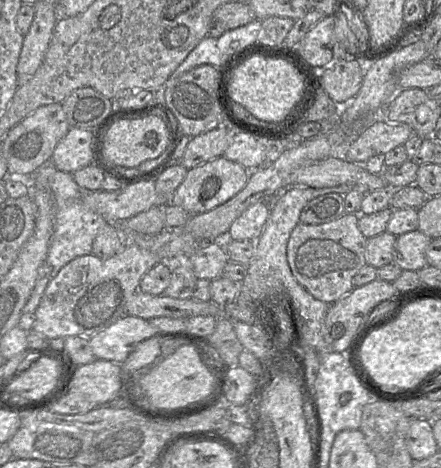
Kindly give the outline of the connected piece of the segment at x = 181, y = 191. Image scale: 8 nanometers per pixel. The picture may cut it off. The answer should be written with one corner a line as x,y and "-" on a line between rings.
223,156
189,169
185,179
174,191
170,204
179,206
192,216
208,212
233,198
246,185
250,171

